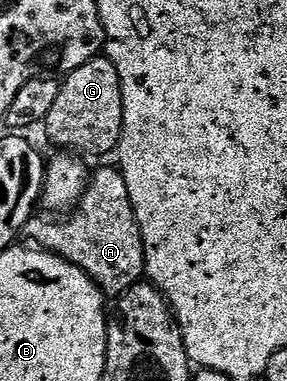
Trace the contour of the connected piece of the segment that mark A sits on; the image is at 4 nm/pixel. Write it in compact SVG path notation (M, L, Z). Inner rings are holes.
M105 166L102 170L92 171L89 186L80 202L66 213L58 222L44 222L40 216L30 218L29 223L21 229L21 238L34 247L58 254L63 260L75 264L101 289L102 294L116 300L126 294L130 288L146 277L143 240L139 232L137 217L127 192L127 180L123 180L120 169Z

